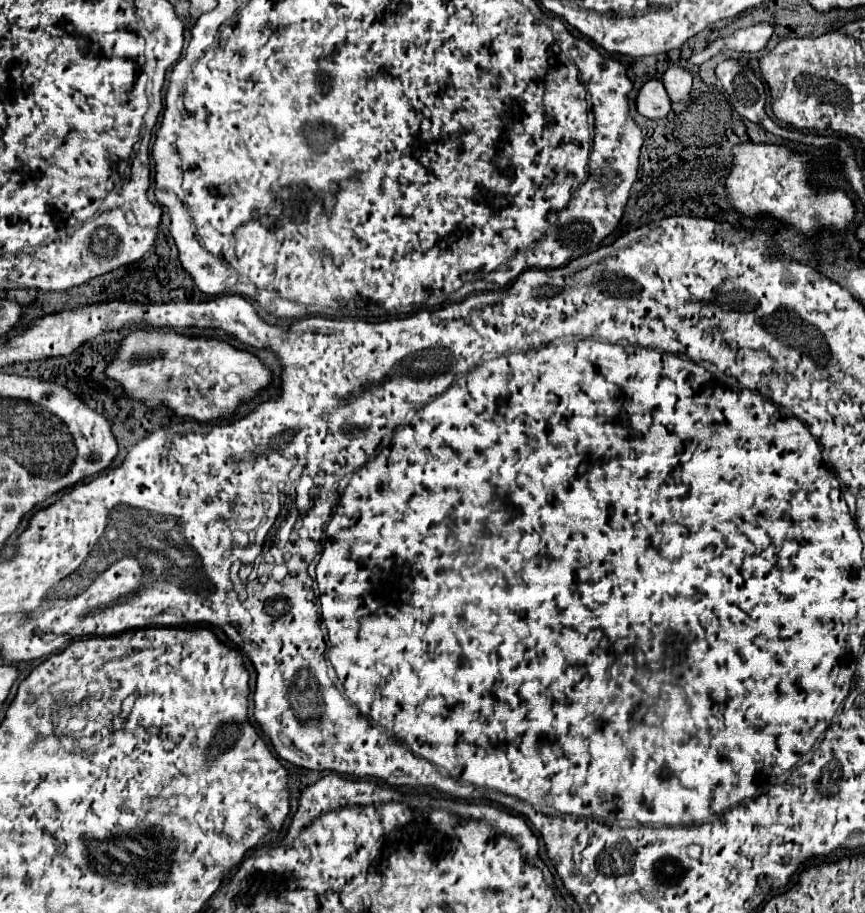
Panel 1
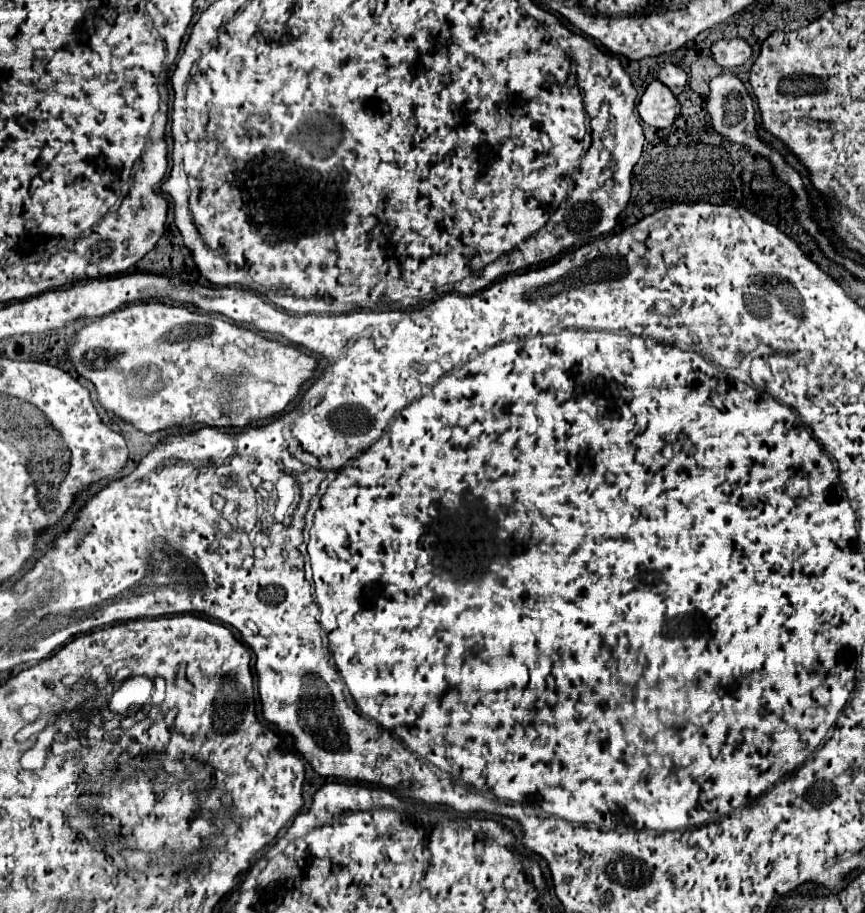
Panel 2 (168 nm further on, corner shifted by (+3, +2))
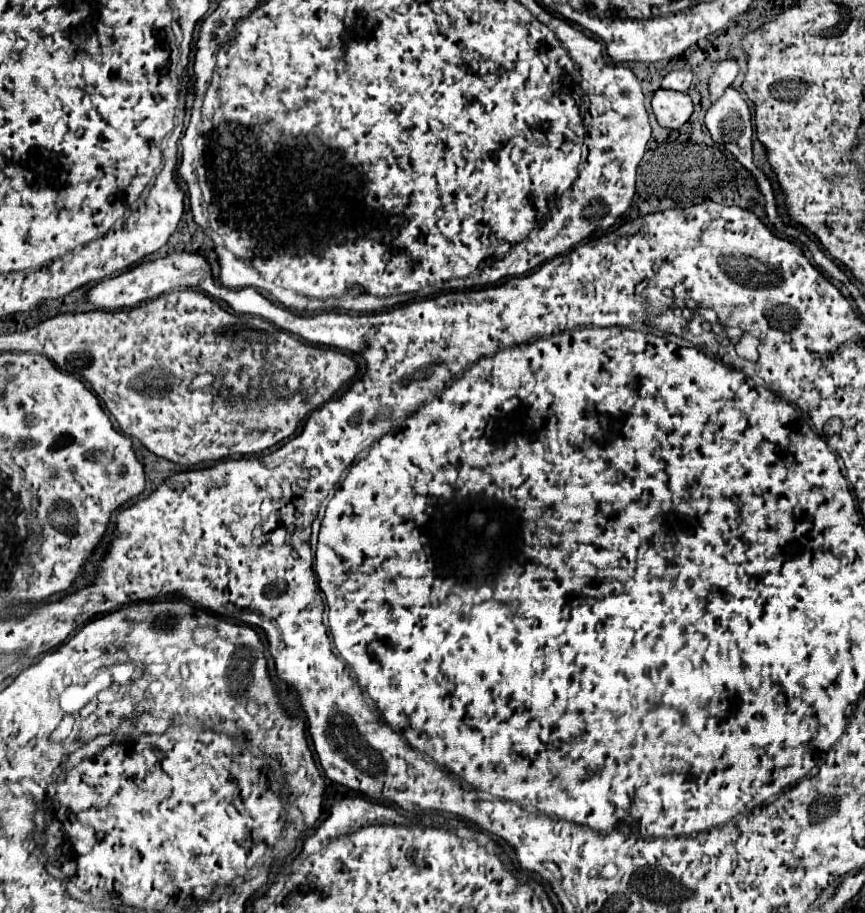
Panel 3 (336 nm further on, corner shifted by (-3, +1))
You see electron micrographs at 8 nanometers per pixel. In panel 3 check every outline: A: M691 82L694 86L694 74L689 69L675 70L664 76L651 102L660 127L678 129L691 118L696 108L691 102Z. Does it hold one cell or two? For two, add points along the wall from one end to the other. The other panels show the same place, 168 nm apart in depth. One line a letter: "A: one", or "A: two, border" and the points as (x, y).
A: two, border (661, 88), (676, 91), (690, 92)

